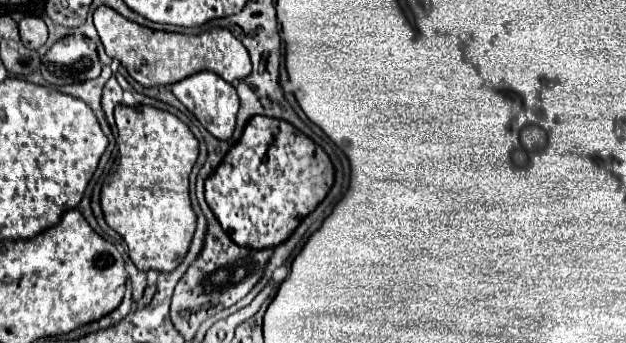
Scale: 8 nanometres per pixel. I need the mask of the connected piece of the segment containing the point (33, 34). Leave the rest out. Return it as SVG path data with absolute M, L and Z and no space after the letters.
M25 16L19 22L19 32L21 32L21 40L27 48L39 50L45 42L47 42L47 26L41 18L35 16Z

